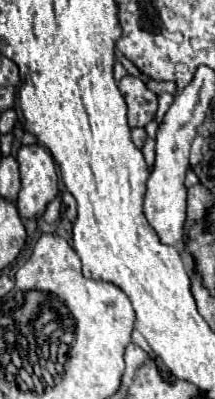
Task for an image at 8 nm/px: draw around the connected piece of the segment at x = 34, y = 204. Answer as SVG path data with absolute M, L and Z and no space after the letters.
M21 146L17 154L21 168L21 190L17 208L23 218L41 218L47 204L57 196L59 182L53 156L43 146Z

